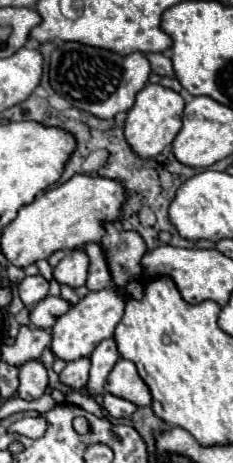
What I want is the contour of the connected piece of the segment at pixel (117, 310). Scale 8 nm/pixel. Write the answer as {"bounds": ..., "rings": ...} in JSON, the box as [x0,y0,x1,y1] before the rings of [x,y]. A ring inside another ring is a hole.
{"bounds":[51,282,143,360],"rings":[[[131,282],[125,288],[105,288],[101,292],[89,292],[83,300],[79,300],[75,306],[71,306],[67,310],[67,314],[63,314],[51,328],[51,352],[65,360],[79,360],[79,358],[87,358],[93,348],[105,340],[113,336],[113,330],[117,326],[117,322],[123,316],[123,306],[127,298],[141,298],[143,296],[143,284],[141,282]]]}

